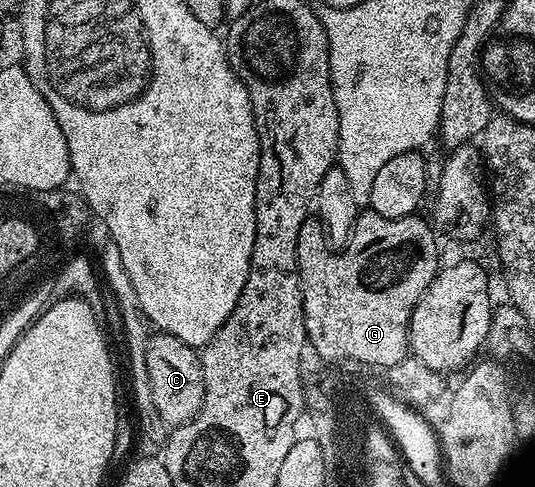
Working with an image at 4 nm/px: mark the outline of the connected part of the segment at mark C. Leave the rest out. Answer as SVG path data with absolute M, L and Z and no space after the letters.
M160 331L151 336L145 362L148 363L150 401L155 416L168 427L191 421L203 403L202 360L199 352L175 336Z

